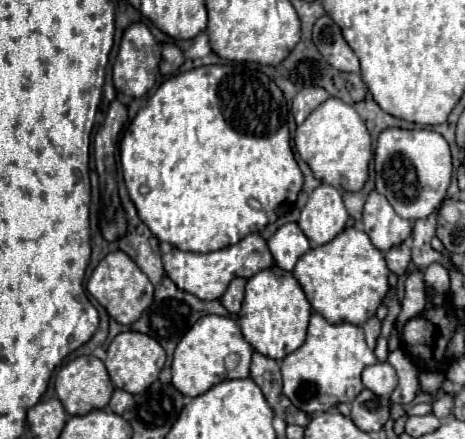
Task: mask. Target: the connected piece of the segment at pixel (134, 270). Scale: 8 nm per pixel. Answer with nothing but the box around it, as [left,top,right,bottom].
[86,251,154,325]

